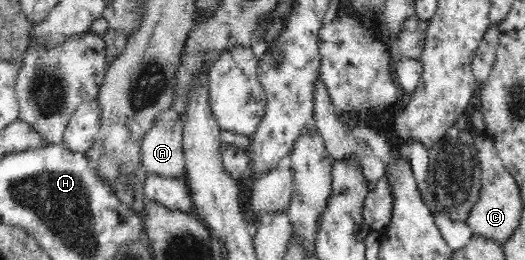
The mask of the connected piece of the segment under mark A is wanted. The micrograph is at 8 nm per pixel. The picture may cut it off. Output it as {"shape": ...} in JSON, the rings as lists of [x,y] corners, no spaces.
{"shape":[[[172,108],[166,109],[156,117],[155,123],[142,137],[140,154],[142,167],[148,175],[158,174],[165,178],[183,177],[186,162],[183,153],[183,121],[180,115]]]}

